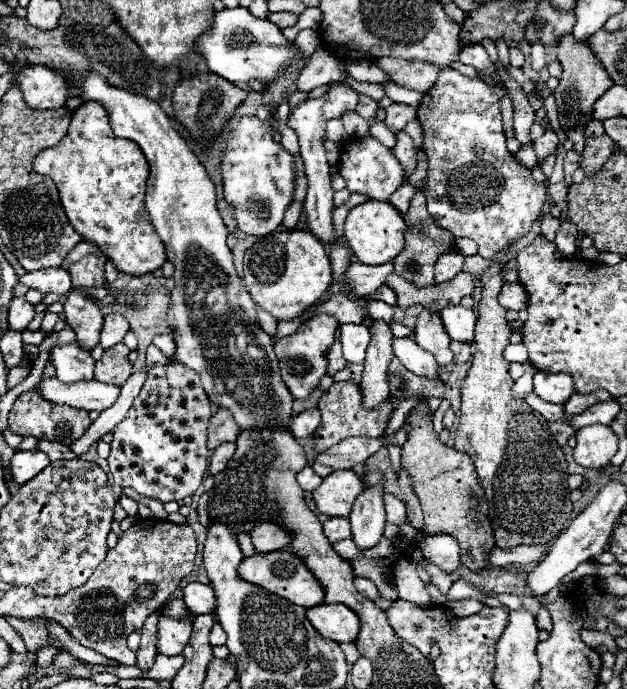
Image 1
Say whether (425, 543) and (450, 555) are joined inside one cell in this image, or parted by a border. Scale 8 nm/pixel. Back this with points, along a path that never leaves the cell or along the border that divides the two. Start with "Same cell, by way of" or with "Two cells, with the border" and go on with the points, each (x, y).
Same cell, by way of (438, 548)

